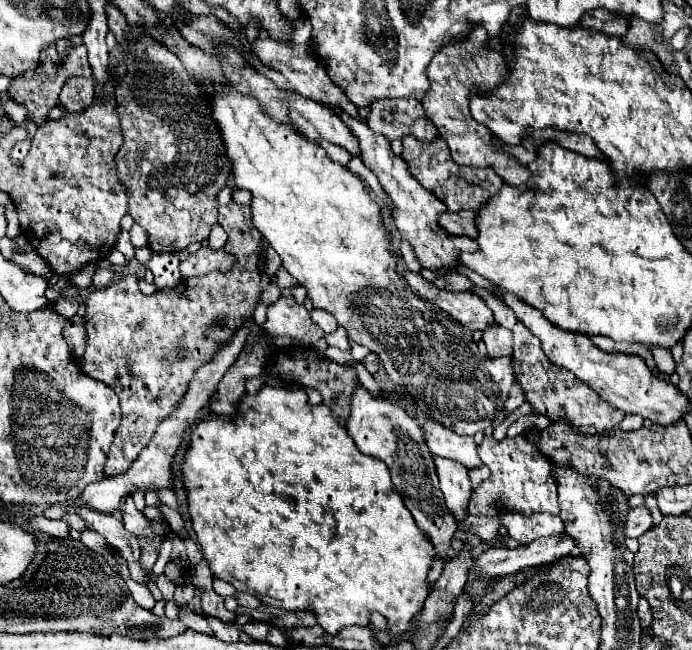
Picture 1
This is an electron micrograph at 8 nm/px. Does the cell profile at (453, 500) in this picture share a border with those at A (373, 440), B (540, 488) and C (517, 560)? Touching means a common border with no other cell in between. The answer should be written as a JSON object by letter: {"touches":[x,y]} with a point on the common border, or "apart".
{"A":{"touches":[442,491]},"B":{"touches":[468,501]},"C":"apart"}

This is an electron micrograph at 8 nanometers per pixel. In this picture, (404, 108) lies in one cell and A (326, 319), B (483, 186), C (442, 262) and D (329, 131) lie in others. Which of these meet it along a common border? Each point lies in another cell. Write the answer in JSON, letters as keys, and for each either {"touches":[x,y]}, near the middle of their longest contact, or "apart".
{"A":"apart","B":{"touches":[420,140]},"C":{"touches":[377,132]},"D":"apart"}

